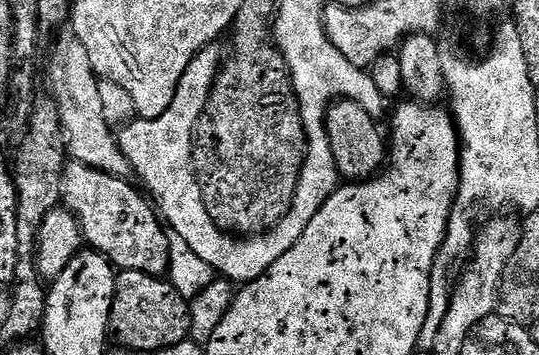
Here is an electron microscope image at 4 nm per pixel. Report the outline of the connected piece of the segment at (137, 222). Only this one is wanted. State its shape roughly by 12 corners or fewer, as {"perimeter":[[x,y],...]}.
{"perimeter":[[76,161],[64,206],[114,268],[164,276],[170,236],[129,181]]}

